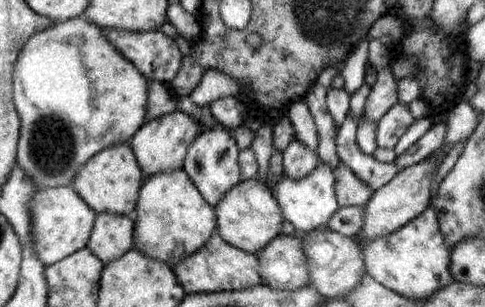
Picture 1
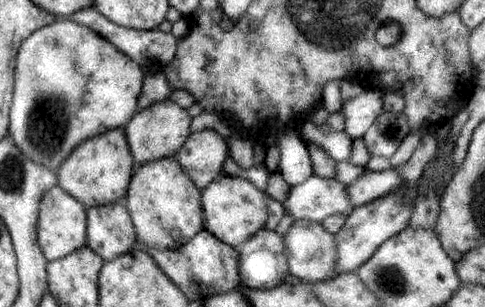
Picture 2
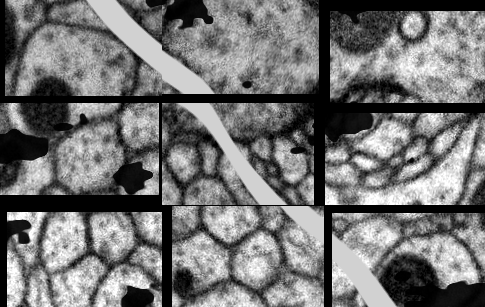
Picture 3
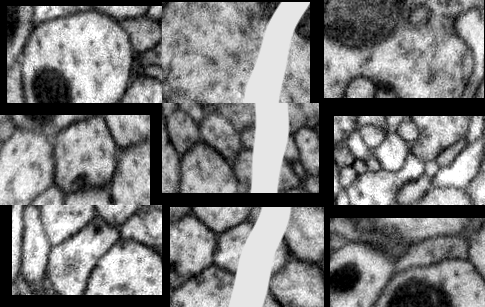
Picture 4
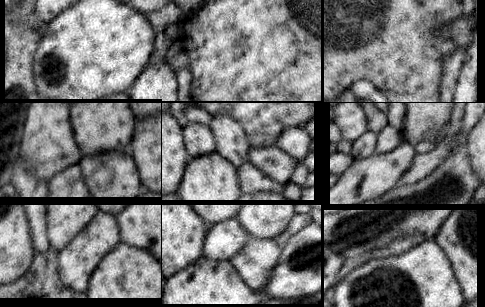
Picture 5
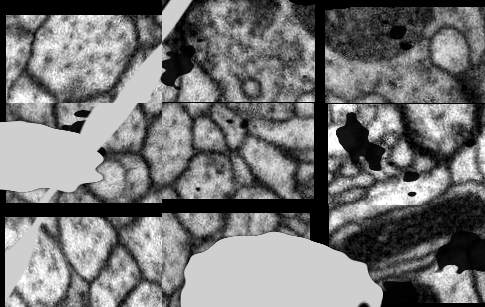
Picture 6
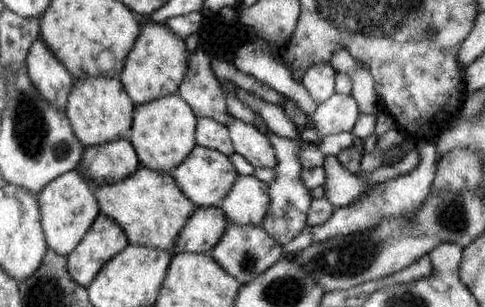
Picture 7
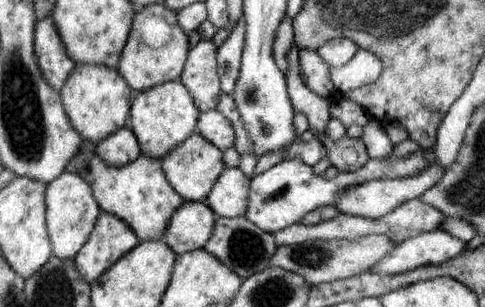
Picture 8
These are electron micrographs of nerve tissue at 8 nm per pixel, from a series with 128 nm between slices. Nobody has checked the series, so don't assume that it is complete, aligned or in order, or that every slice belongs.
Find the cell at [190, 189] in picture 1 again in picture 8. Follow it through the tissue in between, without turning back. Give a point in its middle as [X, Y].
[162, 116]

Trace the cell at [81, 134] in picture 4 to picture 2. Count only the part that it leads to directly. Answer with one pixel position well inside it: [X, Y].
[96, 174]

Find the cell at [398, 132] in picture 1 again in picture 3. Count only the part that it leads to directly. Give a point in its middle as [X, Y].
[387, 139]

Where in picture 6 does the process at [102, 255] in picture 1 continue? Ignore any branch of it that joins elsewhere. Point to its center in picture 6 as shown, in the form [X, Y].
[137, 181]

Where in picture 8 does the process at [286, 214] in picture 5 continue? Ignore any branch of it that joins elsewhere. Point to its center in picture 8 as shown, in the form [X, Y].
[229, 195]

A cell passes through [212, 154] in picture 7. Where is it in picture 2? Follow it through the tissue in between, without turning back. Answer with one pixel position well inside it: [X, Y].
[232, 209]

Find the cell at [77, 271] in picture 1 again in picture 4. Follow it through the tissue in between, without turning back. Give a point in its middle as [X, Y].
[68, 264]

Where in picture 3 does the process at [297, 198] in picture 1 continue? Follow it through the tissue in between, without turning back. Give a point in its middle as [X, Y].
[435, 193]

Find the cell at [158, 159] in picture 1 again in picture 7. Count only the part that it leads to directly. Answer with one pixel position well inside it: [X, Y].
[156, 64]

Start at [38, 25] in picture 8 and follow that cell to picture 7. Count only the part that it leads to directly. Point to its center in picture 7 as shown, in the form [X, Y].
[46, 73]

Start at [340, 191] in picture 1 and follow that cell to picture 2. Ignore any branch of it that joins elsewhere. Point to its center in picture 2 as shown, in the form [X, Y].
[371, 186]

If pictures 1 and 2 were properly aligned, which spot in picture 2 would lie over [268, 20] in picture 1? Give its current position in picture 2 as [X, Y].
[268, 17]

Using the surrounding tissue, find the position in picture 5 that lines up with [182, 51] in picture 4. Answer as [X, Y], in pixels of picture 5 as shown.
[213, 56]

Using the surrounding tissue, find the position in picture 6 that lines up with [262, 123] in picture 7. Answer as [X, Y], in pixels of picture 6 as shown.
[260, 119]

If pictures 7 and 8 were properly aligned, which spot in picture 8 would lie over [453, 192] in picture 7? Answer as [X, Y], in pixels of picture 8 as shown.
[456, 197]

